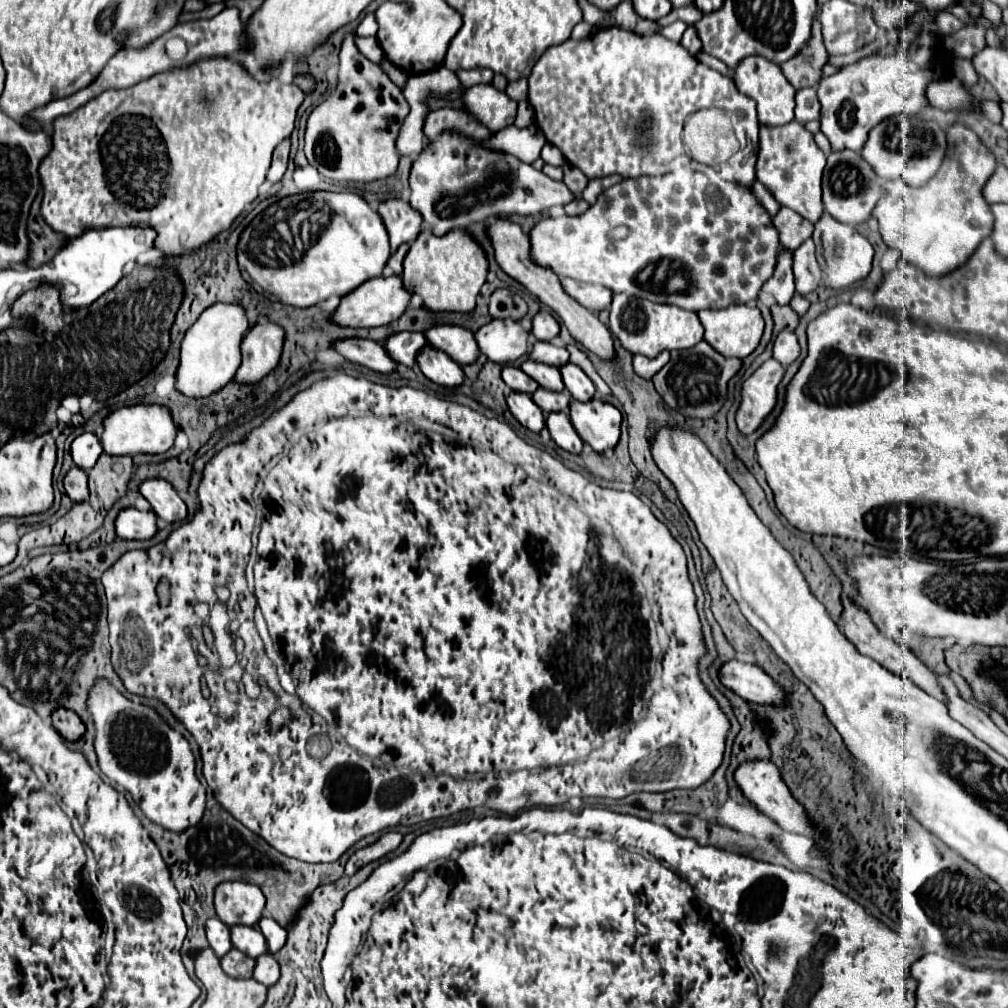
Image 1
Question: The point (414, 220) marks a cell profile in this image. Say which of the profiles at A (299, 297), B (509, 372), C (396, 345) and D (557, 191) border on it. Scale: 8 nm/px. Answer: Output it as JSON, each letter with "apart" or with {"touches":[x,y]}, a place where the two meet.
{"A":{"touches":[385,229]},"B":"apart","C":"apart","D":{"touches":[417,211]}}

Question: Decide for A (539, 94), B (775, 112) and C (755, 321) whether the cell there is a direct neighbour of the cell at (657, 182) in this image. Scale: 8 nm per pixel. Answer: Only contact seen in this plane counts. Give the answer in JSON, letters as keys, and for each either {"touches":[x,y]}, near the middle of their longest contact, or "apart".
{"A":{"touches":[648,174]},"B":"apart","C":{"touches":[724,307]}}

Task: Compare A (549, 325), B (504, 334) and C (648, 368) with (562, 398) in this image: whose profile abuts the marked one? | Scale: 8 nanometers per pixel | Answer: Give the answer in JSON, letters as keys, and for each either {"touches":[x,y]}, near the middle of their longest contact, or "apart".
{"A":"apart","B":"apart","C":"apart"}

